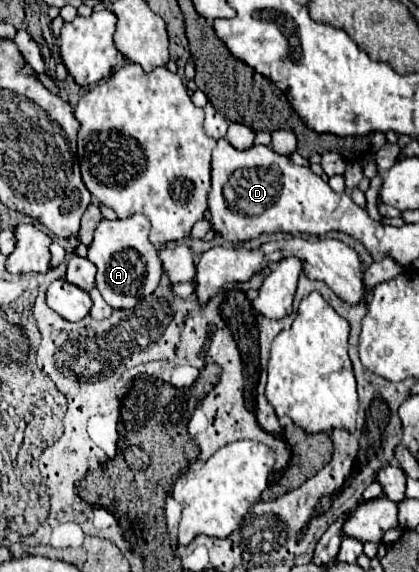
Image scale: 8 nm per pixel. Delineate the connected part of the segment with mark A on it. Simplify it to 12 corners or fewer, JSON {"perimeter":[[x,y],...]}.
{"perimeter":[[142,214],[102,220],[88,260],[112,308],[134,308],[162,264]]}

